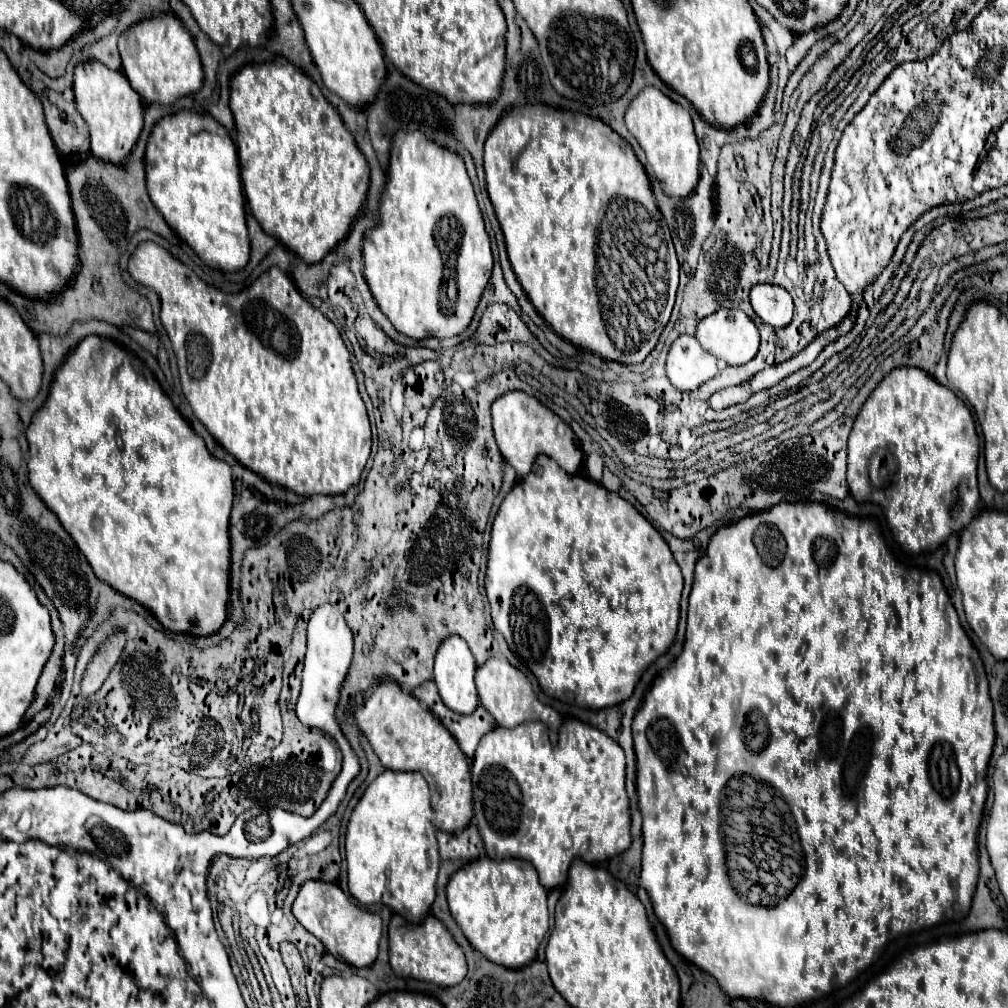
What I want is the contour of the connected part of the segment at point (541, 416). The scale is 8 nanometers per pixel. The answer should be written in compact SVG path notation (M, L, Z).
M509 391L493 401L493 431L501 455L521 477L531 473L531 465L537 455L547 455L559 461L561 469L569 475L575 475L583 463L583 449L573 433L573 429L551 409L539 403L535 397L523 391Z

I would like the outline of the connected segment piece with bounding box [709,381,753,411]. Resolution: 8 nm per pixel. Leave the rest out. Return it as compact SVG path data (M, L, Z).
M747 381L747 383L735 385L735 387L727 387L727 389L723 389L723 391L713 393L711 399L709 399L709 403L711 403L711 407L713 407L715 411L721 411L721 409L727 409L727 407L731 407L731 405L737 405L737 403L747 401L751 395L753 395L753 391L751 391L751 385L749 385L749 381Z

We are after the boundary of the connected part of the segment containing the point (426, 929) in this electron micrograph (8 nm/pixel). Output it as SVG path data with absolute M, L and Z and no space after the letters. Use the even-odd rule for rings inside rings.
M393 915L389 923L389 963L401 977L431 981L439 987L453 987L467 975L467 963L461 947L453 941L437 917L429 915L423 925L409 925L401 915Z

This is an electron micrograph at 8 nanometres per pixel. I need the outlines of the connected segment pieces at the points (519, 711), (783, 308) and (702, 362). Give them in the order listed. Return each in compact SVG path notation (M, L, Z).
M493 657L485 665L477 667L475 683L477 683L481 705L493 715L493 719L497 721L499 727L517 727L517 725L521 725L525 721L537 721L545 713L549 713L547 727L549 727L549 731L557 731L557 727L561 723L561 715L557 711L553 711L553 709L547 709L537 699L531 683L529 683L529 679L525 677L525 673L519 671L519 669L515 669L507 659Z
M755 285L751 289L751 305L771 327L787 327L793 319L793 299L779 285Z
M679 335L667 353L667 377L679 391L691 391L717 375L719 359L691 335Z

